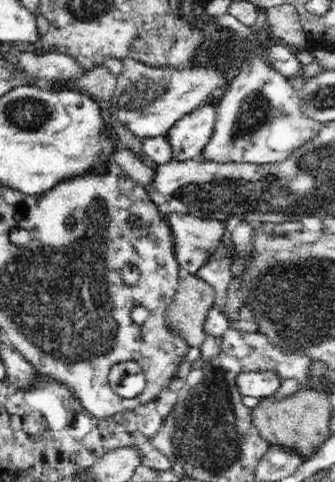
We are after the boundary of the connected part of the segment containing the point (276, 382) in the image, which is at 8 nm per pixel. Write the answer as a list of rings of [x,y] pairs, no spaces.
[[[276,371],[241,372],[237,374],[237,387],[239,393],[244,396],[265,399],[273,397],[283,380]]]

